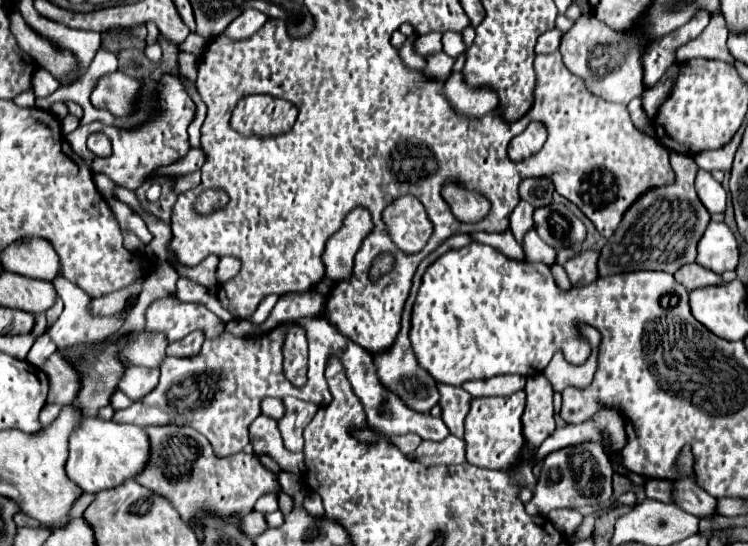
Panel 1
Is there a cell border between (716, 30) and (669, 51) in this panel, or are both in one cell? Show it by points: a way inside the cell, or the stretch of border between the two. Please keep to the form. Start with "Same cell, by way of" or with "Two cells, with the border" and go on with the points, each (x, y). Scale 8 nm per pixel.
Two cells, with the border (677, 62), (677, 50), (685, 45), (686, 42), (697, 38), (704, 31), (704, 28), (709, 24), (711, 15)

